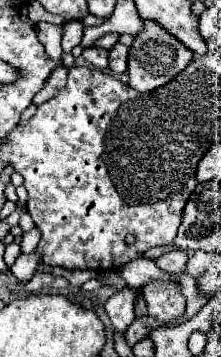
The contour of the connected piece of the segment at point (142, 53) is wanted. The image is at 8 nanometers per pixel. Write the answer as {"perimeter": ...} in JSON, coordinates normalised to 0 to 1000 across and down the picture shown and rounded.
{"perimeter":[[[656,56],[656,90],[620,95],[584,140],[584,190],[575,190],[584,241],[629,258],[683,258],[774,230],[810,202],[828,202],[855,185],[864,168],[873,168],[873,146],[846,129],[828,129],[801,106],[756,95],[719,67]]]}

